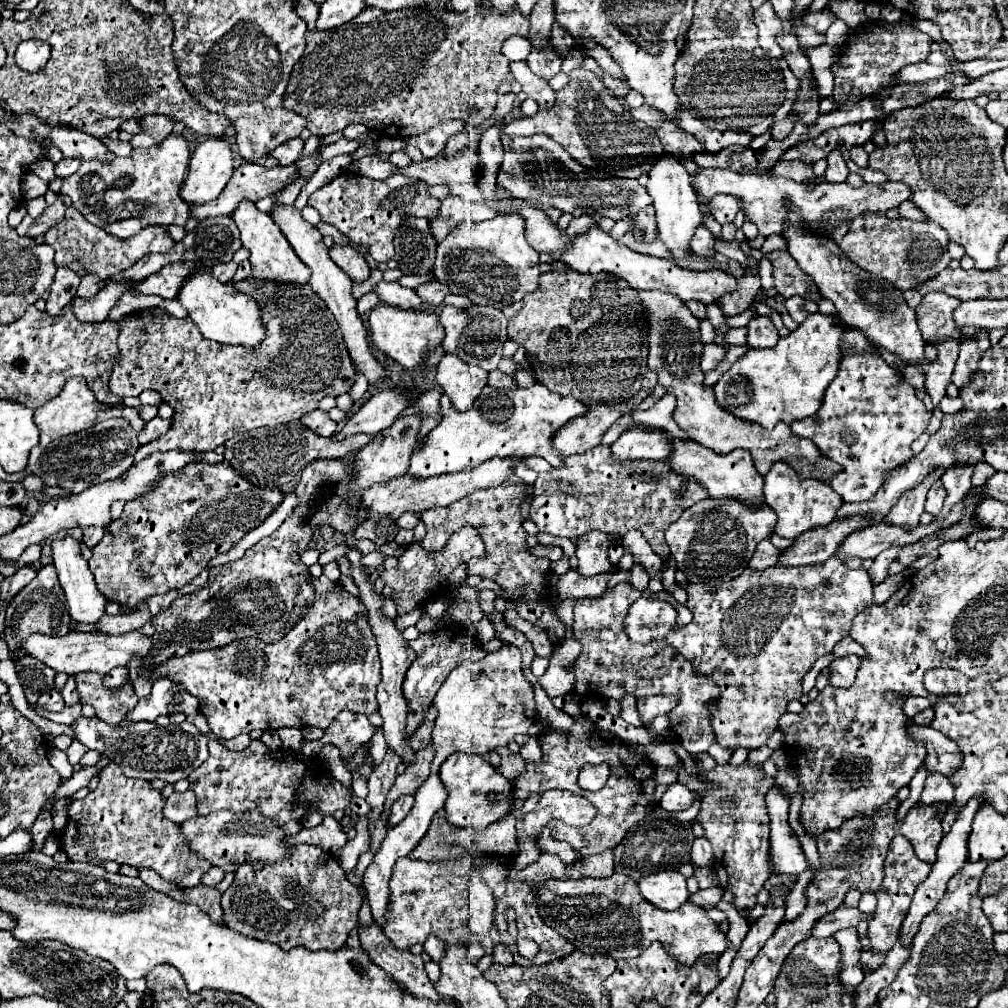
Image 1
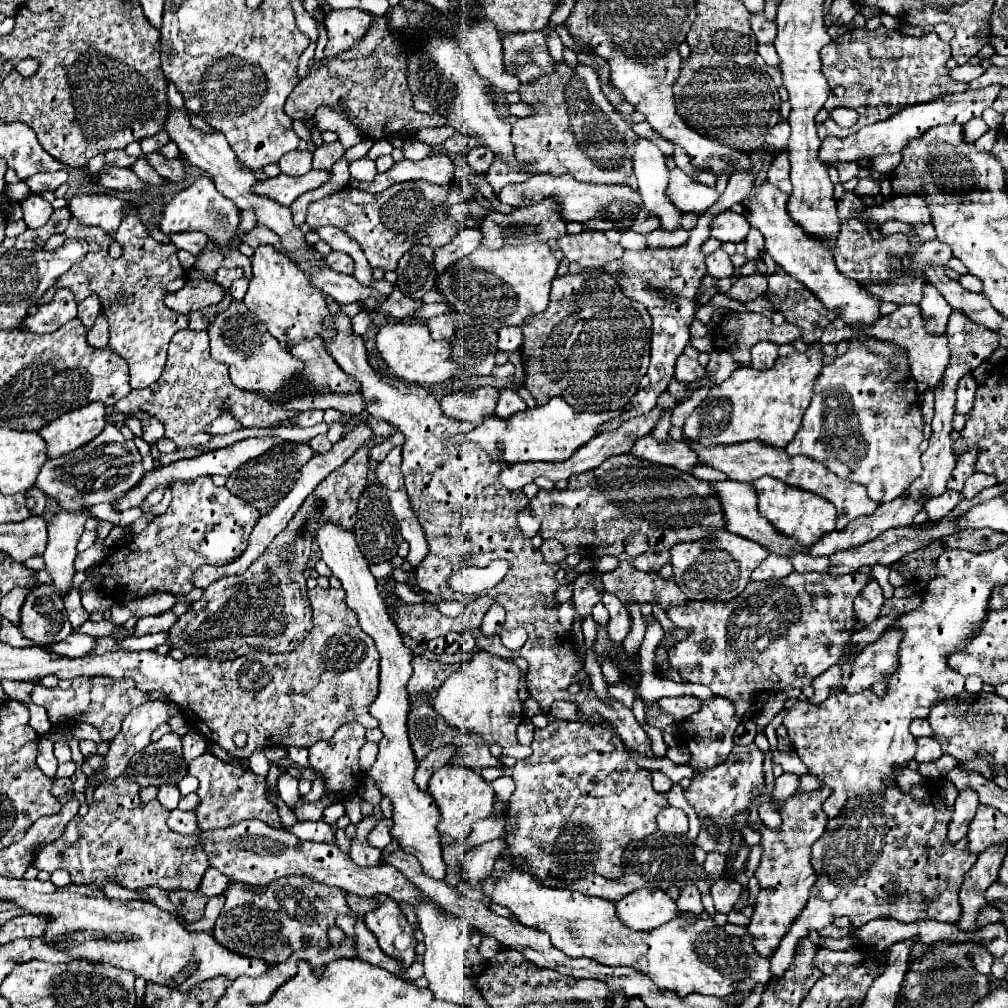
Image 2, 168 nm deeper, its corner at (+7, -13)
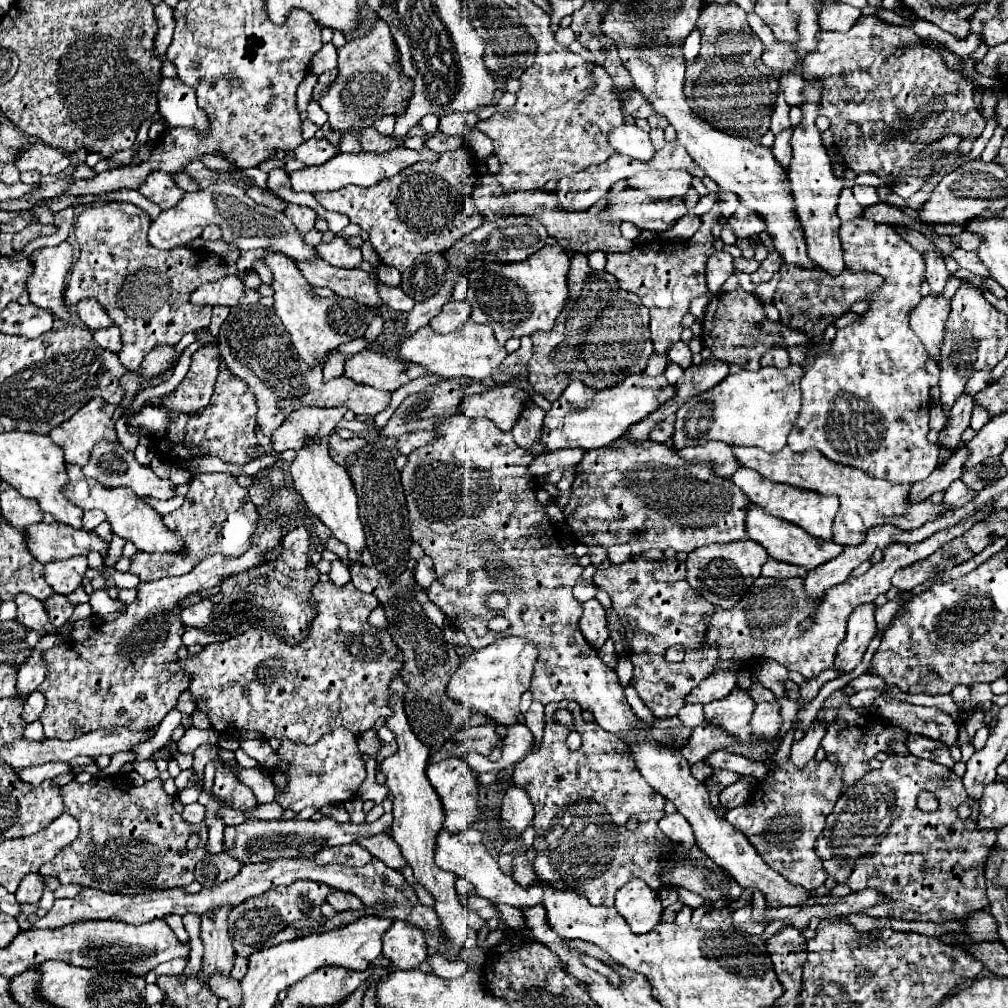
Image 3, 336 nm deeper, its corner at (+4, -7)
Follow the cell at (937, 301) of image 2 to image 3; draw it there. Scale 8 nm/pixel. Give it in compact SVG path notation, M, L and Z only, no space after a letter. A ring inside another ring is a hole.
M927 253L925 257L925 265L927 265L927 281L929 281L929 287L931 287L931 295L939 295L943 293L945 285L947 285L947 279L949 279L949 271L945 269L945 263L941 257L933 255L933 253Z

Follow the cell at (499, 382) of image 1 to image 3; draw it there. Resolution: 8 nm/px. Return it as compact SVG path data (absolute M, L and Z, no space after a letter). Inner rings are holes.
M527 401L527 409L523 409L523 417L519 417L515 427L511 429L513 439L523 449L531 451L533 455L543 453L543 449L537 443L539 435L541 435L541 427L543 427L543 417L545 417L545 411L541 407L537 407L533 401Z

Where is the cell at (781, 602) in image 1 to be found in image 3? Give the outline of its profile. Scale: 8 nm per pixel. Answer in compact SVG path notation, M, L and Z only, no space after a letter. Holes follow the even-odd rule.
M985 511L953 529L931 535L929 539L917 545L895 543L887 547L887 551L883 551L885 557L881 563L871 565L871 569L863 575L849 577L847 581L843 581L843 585L835 585L835 589L829 589L823 595L823 601L819 601L819 605L811 605L811 601L807 601L807 593L803 593L803 577L797 577L797 579L791 577L787 581L757 577L755 585L747 589L747 593L741 597L735 609L723 611L715 607L711 623L703 637L703 645L715 643L715 651L719 657L713 673L717 673L717 669L735 669L735 673L741 675L743 671L751 669L761 659L775 659L787 671L797 671L807 679L817 677L825 669L831 669L835 665L835 649L839 647L839 641L843 641L845 637L847 619L853 613L853 609L861 603L875 601L877 595L881 593L887 593L891 587L891 577L897 569L923 561L925 557L935 553L939 547L943 547L947 541L963 535L977 519L983 519L983 517L985 517ZM807 617L811 617L815 625L811 625L807 633L799 633L799 621L805 621Z

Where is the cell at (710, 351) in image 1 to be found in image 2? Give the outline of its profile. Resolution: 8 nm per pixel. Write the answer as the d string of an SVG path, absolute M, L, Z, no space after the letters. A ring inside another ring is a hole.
M680 355L680 357L676 359L676 373L674 373L674 377L676 377L678 381L690 383L690 381L694 381L694 379L698 379L698 377L704 377L704 375L706 375L706 371L704 371L704 367L698 365L696 359L690 359L690 357L686 357L686 355Z

